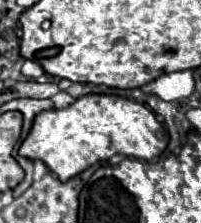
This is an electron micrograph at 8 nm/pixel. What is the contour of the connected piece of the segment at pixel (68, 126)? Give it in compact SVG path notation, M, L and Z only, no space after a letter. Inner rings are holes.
M85 95L75 99L65 109L41 111L29 135L19 147L19 155L35 161L41 159L61 181L67 181L97 161L107 161L113 155L151 161L161 155L169 143L165 127L155 119L147 105L129 101L117 95Z

